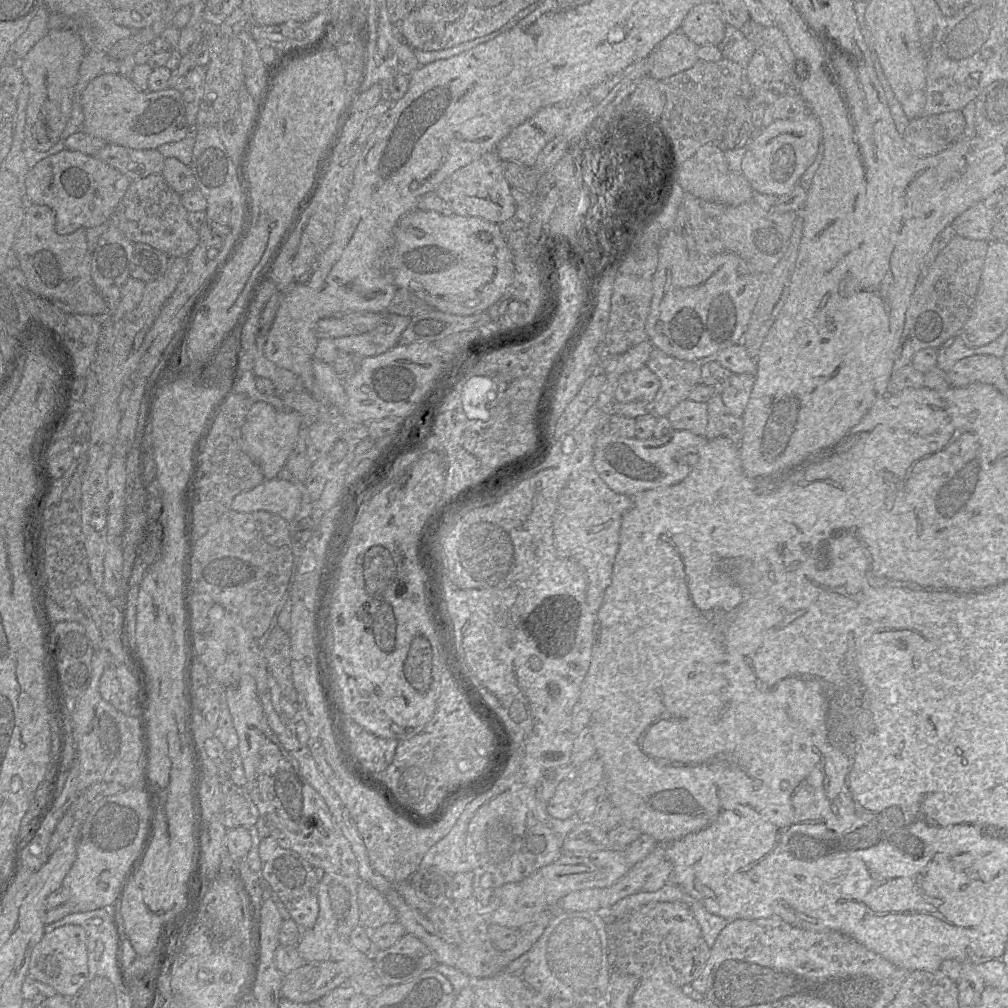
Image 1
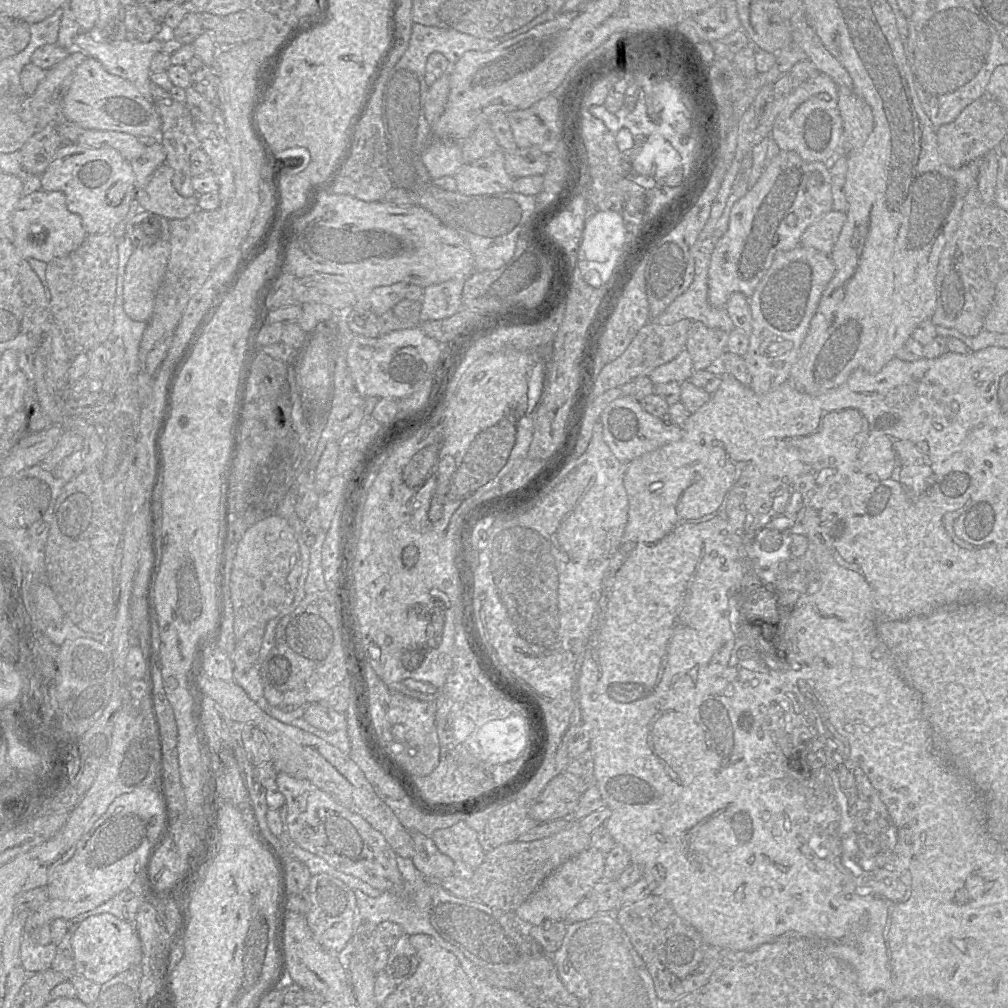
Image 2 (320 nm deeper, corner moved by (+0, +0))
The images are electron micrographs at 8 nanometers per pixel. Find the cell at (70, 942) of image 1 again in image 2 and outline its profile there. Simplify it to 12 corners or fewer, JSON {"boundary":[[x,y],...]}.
{"boundary":[[110,913],[78,924],[74,971],[104,984],[139,967],[134,923]]}

